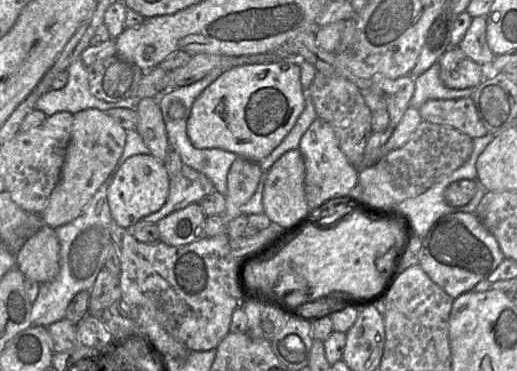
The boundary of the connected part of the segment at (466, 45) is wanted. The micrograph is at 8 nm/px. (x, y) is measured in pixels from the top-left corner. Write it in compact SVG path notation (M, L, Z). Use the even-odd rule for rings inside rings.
M486 16L472 18L458 47L473 61L482 67L489 66L495 54L490 50L486 40Z

